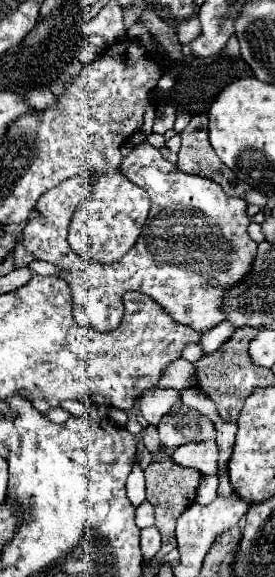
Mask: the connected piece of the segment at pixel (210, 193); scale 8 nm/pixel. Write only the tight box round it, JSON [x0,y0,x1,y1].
[22,143,258,333]

